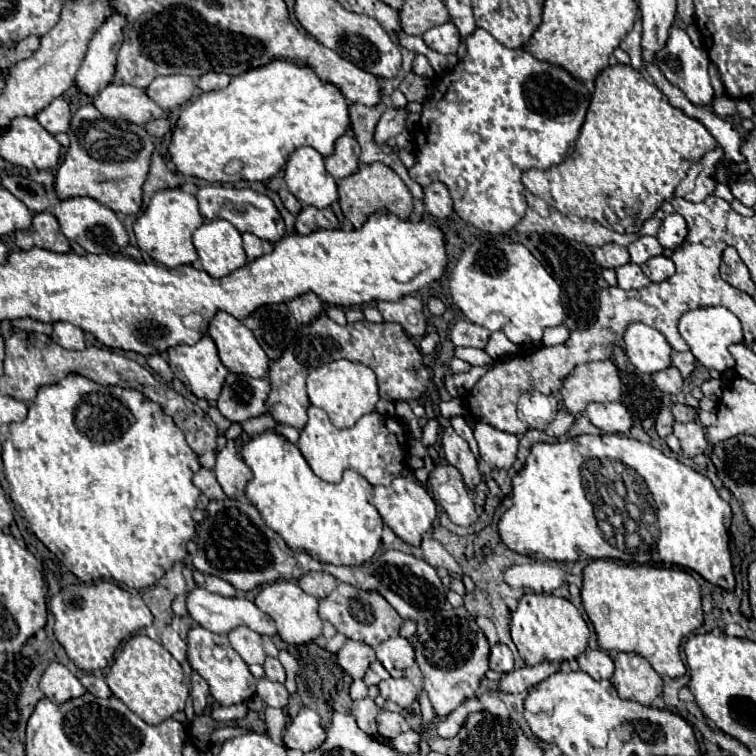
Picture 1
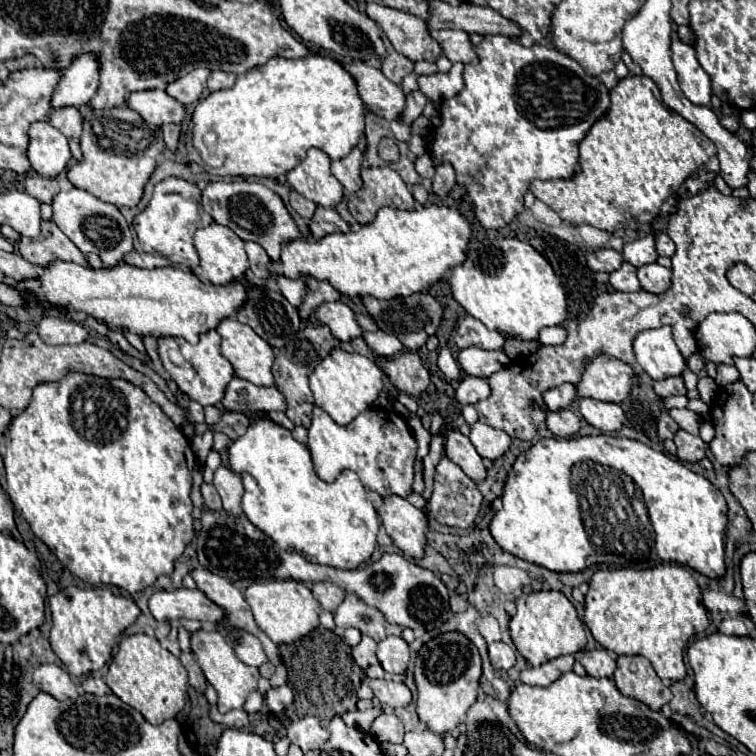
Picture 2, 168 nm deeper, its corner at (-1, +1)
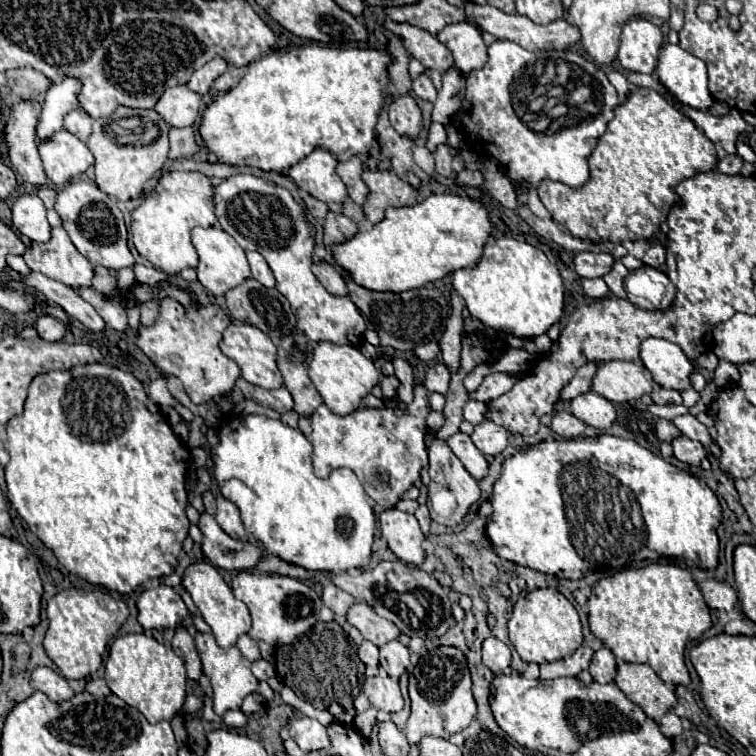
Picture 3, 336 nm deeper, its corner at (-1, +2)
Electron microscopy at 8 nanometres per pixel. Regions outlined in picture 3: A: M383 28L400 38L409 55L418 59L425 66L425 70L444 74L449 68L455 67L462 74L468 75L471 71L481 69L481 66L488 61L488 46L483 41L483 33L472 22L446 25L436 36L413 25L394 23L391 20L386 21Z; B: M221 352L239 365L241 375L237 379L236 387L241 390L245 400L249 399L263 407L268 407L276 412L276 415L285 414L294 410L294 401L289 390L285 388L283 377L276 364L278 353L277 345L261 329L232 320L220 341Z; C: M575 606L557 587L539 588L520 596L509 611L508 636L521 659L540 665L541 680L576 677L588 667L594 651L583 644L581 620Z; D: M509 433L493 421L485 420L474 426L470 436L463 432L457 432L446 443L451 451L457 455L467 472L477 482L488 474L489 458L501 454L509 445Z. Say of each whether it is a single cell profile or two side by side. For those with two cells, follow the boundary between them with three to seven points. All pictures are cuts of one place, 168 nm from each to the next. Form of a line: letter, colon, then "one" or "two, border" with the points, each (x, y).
A: two, border (436, 35), (436, 38), (452, 54), (454, 66)
B: two, border (240, 375), (248, 382), (264, 388), (271, 389), (284, 386)
C: two, border (582, 644), (571, 654), (556, 660), (543, 662), (540, 665)
D: two, border (470, 436), (472, 442), (489, 457)

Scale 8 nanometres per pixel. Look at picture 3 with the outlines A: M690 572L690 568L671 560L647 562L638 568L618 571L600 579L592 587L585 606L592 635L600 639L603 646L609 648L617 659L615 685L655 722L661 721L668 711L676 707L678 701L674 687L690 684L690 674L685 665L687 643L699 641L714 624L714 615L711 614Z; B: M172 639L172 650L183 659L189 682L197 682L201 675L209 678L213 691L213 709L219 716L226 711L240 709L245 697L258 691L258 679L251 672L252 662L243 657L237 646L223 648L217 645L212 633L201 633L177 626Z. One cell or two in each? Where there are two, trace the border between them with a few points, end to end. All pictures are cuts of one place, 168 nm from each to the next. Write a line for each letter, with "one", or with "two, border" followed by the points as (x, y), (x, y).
A: two, border (617, 659), (622, 659), (626, 662), (646, 663), (663, 681), (673, 687)
B: two, border (193, 633), (193, 642), (200, 659), (202, 673)

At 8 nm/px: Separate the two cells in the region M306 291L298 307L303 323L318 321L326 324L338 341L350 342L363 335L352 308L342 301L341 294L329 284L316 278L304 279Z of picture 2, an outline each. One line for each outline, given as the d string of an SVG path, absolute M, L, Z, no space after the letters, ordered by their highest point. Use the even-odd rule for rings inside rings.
M306 278L304 281L306 291L298 307L298 312L303 323L309 322L311 314L313 314L321 304L324 304L324 302L335 302L343 298L329 282L320 281L316 278Z
M342 300L324 302L311 314L310 321L318 321L329 326L333 336L341 342L350 342L364 333L357 324L354 311Z

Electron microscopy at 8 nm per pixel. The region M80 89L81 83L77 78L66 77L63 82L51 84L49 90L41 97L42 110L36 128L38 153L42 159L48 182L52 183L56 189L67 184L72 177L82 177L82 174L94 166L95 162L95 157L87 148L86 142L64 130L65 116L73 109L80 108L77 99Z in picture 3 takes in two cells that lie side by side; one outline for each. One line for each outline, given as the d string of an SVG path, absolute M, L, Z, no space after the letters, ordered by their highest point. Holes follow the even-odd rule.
M66 77L63 82L51 84L49 90L41 97L42 110L37 123L36 134L38 142L47 142L58 131L64 130L64 118L80 108L77 94L81 83L77 78Z
M66 130L58 131L47 142L38 142L38 153L48 182L56 189L72 177L82 177L95 162L86 142Z

